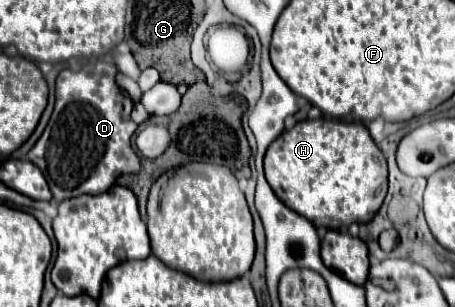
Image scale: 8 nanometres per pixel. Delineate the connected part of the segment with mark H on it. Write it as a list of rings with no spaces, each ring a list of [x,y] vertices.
[[[331,117],[299,121],[293,129],[283,131],[265,153],[265,177],[275,195],[315,227],[325,225],[333,229],[351,223],[367,223],[375,217],[387,195],[387,162],[367,127]]]

